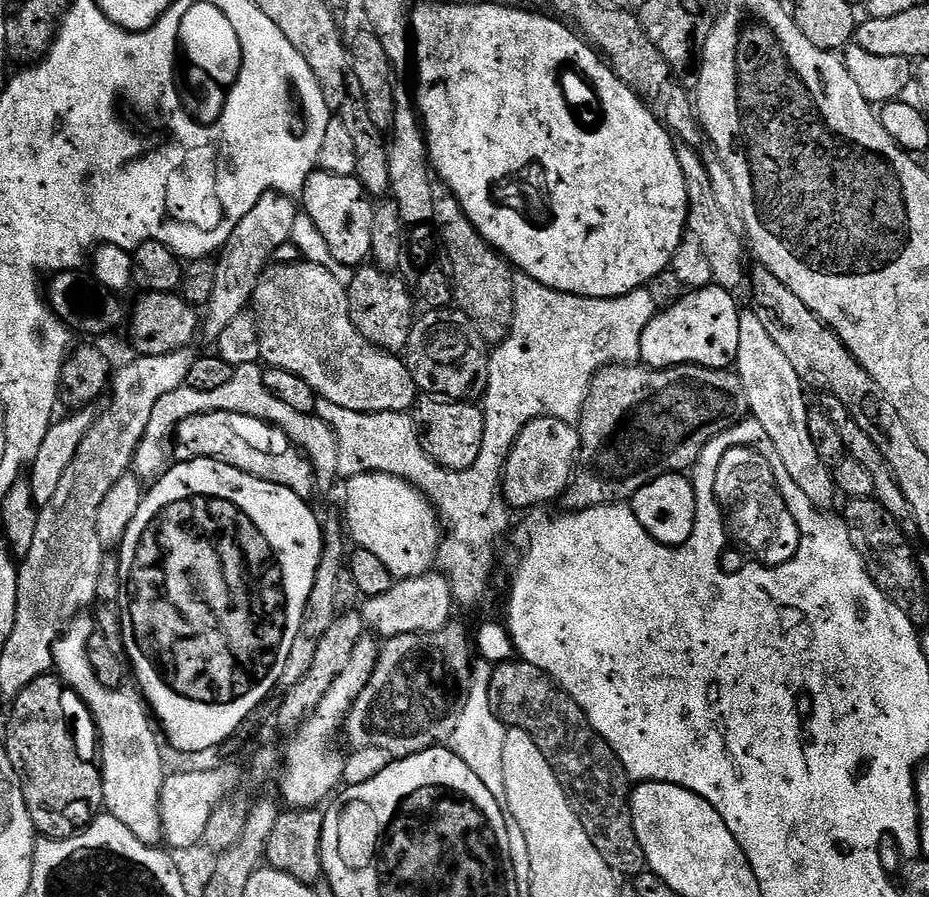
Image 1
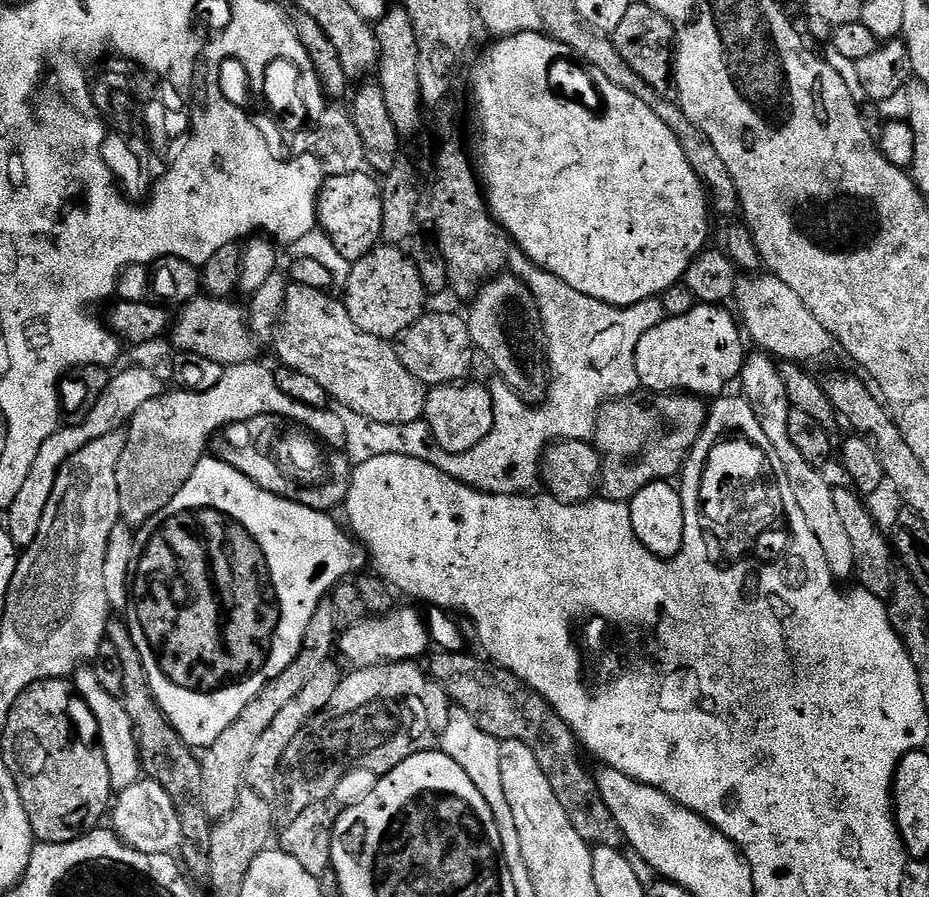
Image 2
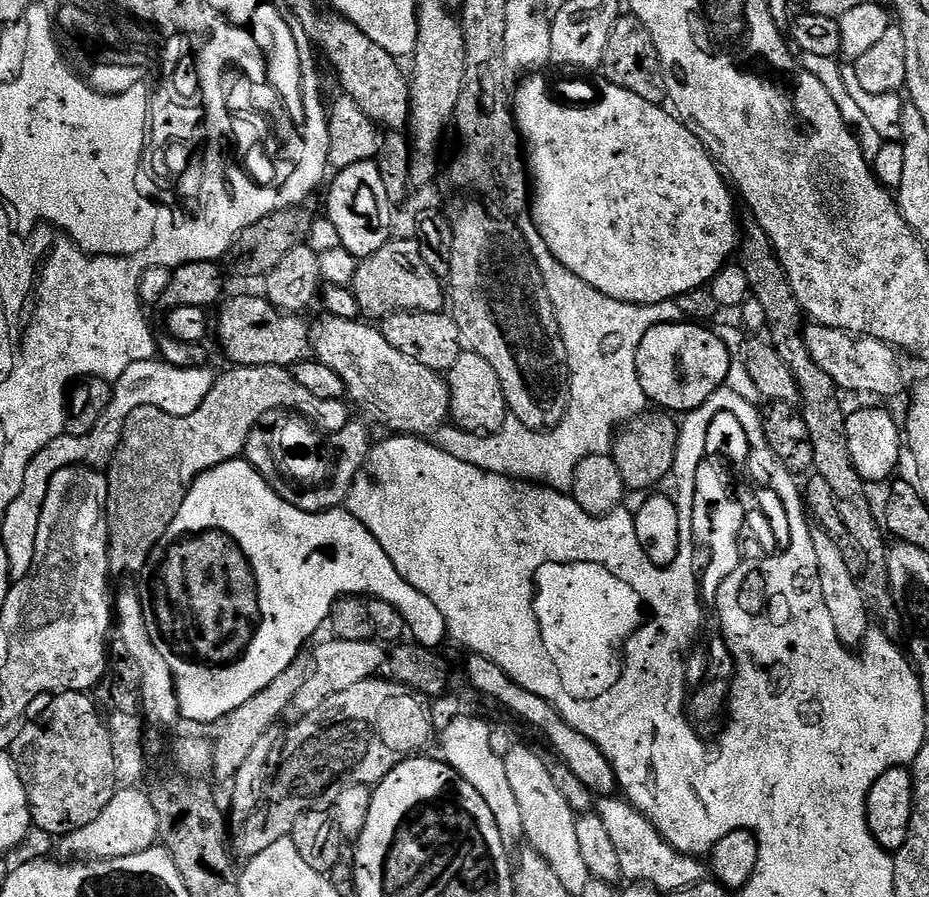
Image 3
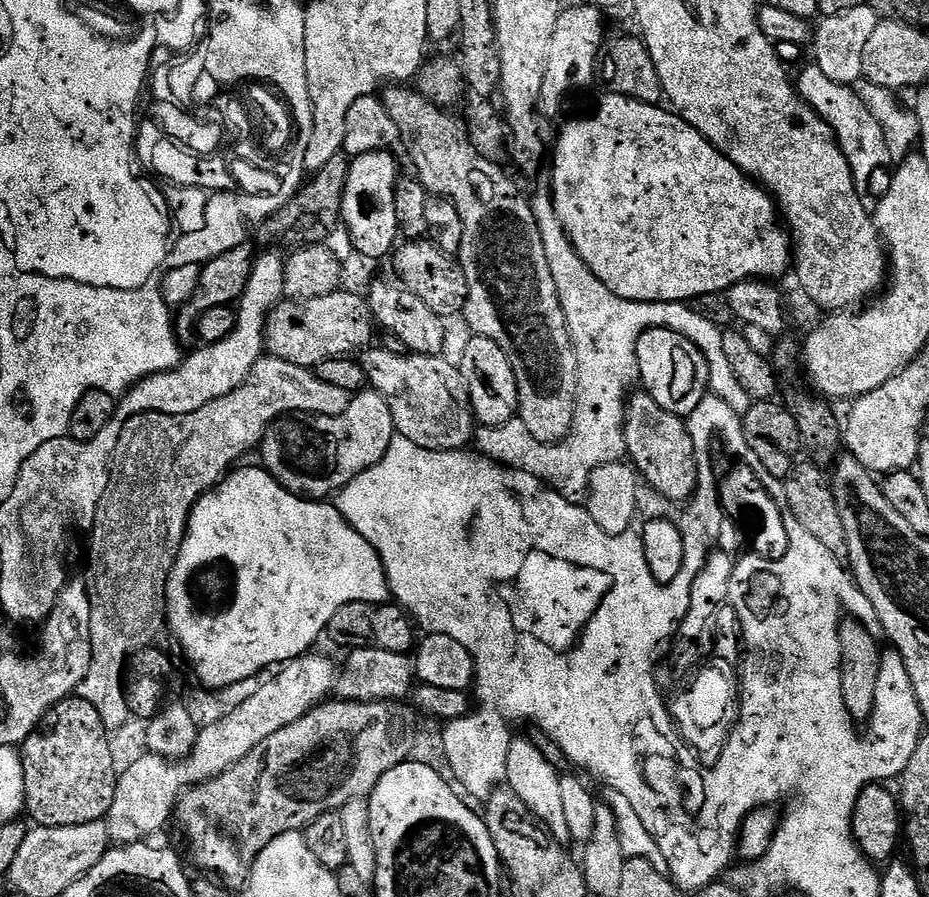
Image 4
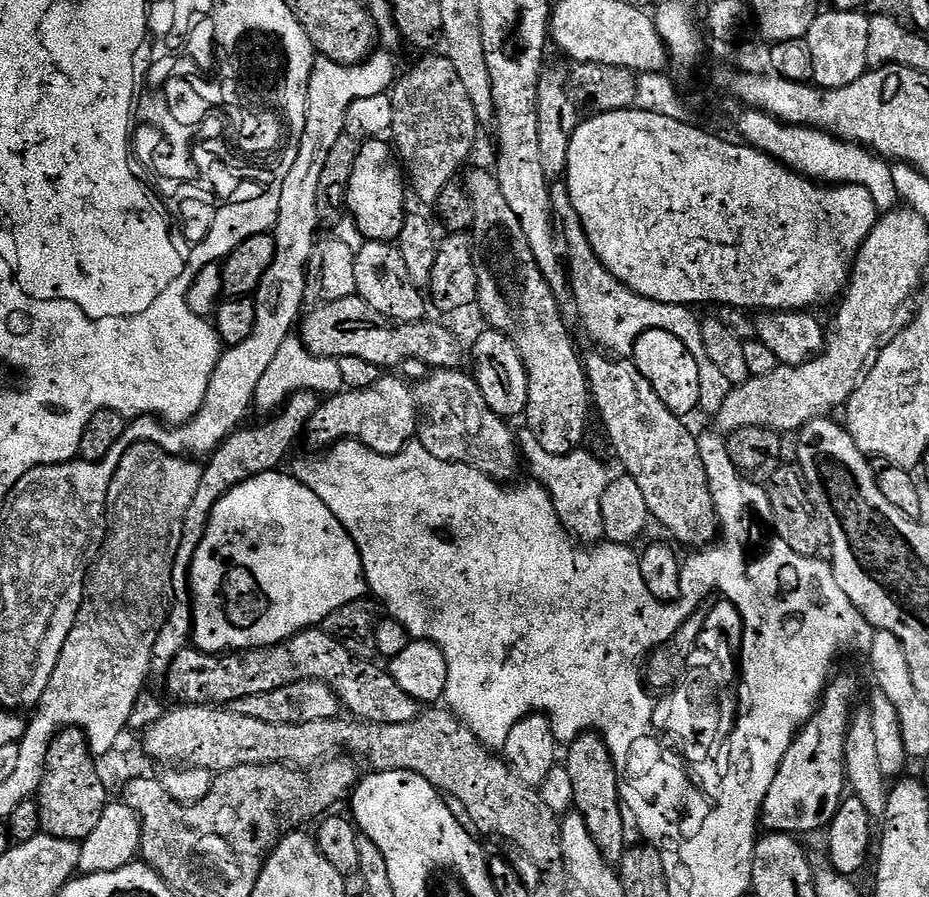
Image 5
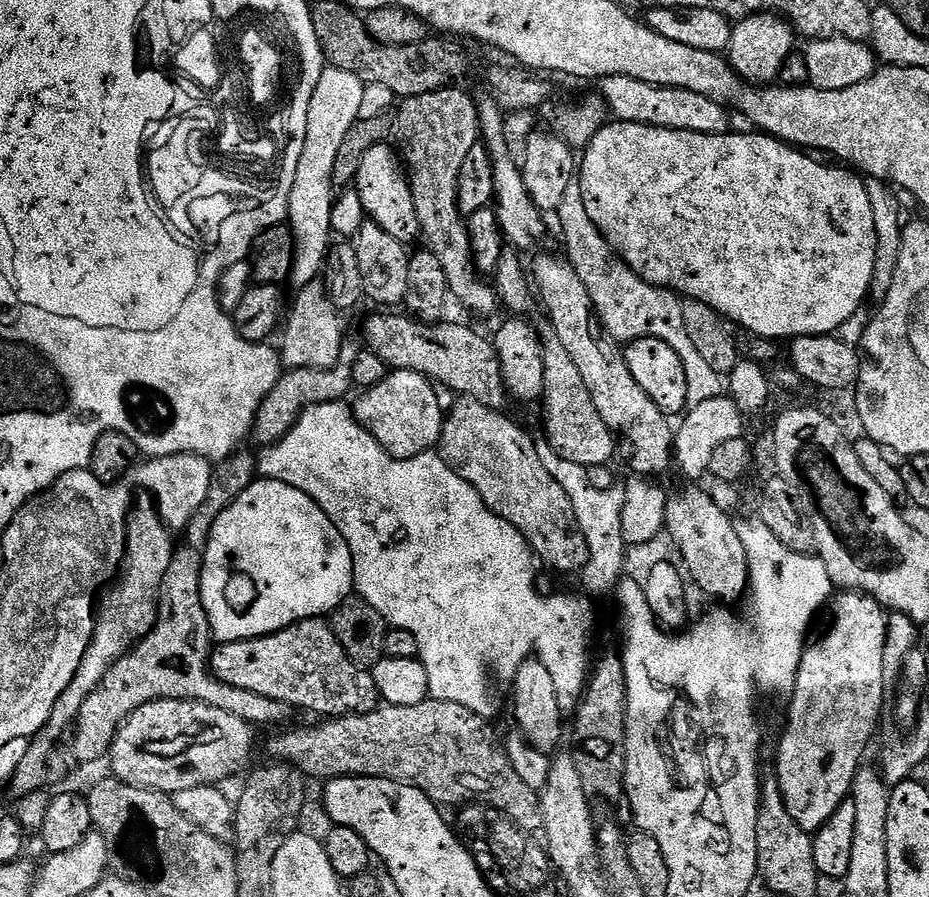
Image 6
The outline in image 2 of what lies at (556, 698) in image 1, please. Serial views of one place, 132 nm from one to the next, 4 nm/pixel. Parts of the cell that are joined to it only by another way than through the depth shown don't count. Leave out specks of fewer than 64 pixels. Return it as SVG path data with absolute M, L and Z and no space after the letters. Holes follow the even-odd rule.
M433 651L432 661L426 664L427 671L444 687L449 701L455 707L466 710L486 734L499 742L517 740L534 750L538 766L542 766L546 778L550 778L550 786L554 786L558 802L562 802L574 830L578 830L581 838L590 846L620 848L622 833L618 822L614 822L610 806L602 800L595 775L591 771L588 773L580 757L582 748L571 726L553 710L541 692L535 692L522 678L487 658L479 660L468 655L467 651Z

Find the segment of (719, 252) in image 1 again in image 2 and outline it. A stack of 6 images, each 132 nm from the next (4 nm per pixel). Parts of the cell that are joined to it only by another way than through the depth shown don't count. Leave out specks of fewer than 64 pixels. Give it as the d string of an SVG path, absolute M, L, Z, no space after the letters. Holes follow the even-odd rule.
M741 275L736 282L735 304L735 311L742 321L747 339L752 339L760 347L757 349L761 353L777 361L813 366L819 360L826 359L832 351L837 351L838 345L830 330L826 330L826 326L822 326L822 322L818 322L818 318L810 314L802 298L798 298L798 294L794 294L794 290L790 290L790 286L786 286L786 282L782 282L777 276Z

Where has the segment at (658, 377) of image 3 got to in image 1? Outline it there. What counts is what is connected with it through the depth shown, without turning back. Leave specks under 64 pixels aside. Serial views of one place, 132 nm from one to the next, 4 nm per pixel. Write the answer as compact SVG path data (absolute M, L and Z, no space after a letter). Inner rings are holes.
M709 286L706 288L698 288L689 291L678 303L669 308L657 311L656 316L646 326L646 330L642 330L642 342L640 343L640 360L643 367L646 368L675 368L677 364L697 364L703 368L726 368L731 369L736 363L736 355L738 354L738 330L740 329L740 313L741 305L736 305L737 297L726 291L724 288Z

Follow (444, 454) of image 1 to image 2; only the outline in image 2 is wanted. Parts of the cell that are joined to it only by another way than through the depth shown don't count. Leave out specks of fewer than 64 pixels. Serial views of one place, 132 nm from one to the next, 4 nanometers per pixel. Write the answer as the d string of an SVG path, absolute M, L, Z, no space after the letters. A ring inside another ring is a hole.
M457 382L455 384L438 384L428 388L426 410L423 421L428 425L431 439L437 447L450 454L462 454L474 450L486 434L494 426L494 402L492 389L485 384L468 384Z

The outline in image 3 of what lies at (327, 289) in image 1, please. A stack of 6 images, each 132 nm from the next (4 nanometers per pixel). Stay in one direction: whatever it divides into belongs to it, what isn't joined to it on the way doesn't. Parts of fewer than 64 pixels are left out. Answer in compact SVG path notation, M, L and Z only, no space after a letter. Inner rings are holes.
M329 314L324 318L320 325L315 325L312 334L314 356L330 366L330 370L334 370L342 382L346 382L346 390L353 405L361 404L378 423L392 428L388 430L396 434L424 438L443 429L444 423L449 423L452 407L448 381L441 373L394 350L394 346L386 342L379 327L371 323Z

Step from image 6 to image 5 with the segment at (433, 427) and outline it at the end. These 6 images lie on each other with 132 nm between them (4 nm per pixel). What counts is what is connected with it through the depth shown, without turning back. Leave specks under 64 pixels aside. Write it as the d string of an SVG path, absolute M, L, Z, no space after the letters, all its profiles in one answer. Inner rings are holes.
M384 374L374 386L366 390L349 388L329 396L320 405L318 425L320 440L331 446L341 440L356 440L371 452L383 456L396 456L407 444L413 443L418 432L418 409L413 385L399 380L396 374Z

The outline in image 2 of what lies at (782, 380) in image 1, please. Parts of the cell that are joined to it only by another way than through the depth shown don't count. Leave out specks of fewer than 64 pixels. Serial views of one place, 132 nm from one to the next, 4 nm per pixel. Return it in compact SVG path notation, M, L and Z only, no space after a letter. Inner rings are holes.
M767 354L755 355L749 355L745 359L744 369L738 377L738 384L744 387L742 395L747 400L748 405L754 410L754 414L766 434L766 438L770 438L770 446L774 446L774 454L778 454L778 462L782 462L782 470L786 470L786 482L790 482L790 499L798 502L798 510L802 510L802 515L806 518L806 526L810 526L814 538L818 538L818 546L822 546L822 554L826 554L826 562L830 566L832 575L840 582L848 579L851 581L856 570L854 550L852 549L850 538L846 534L846 526L842 526L842 518L834 507L833 485L831 483L828 484L827 478L816 469L819 467L813 461L802 458L802 453L799 452L798 446L794 446L794 442L790 442L790 434L788 433L790 405L786 394L786 386L782 386L782 378L780 377L777 361Z

